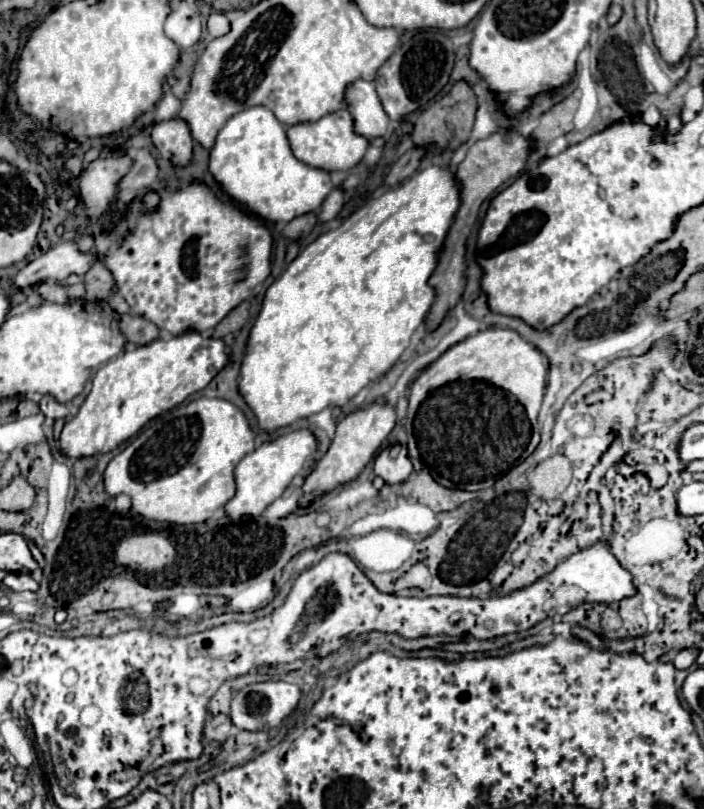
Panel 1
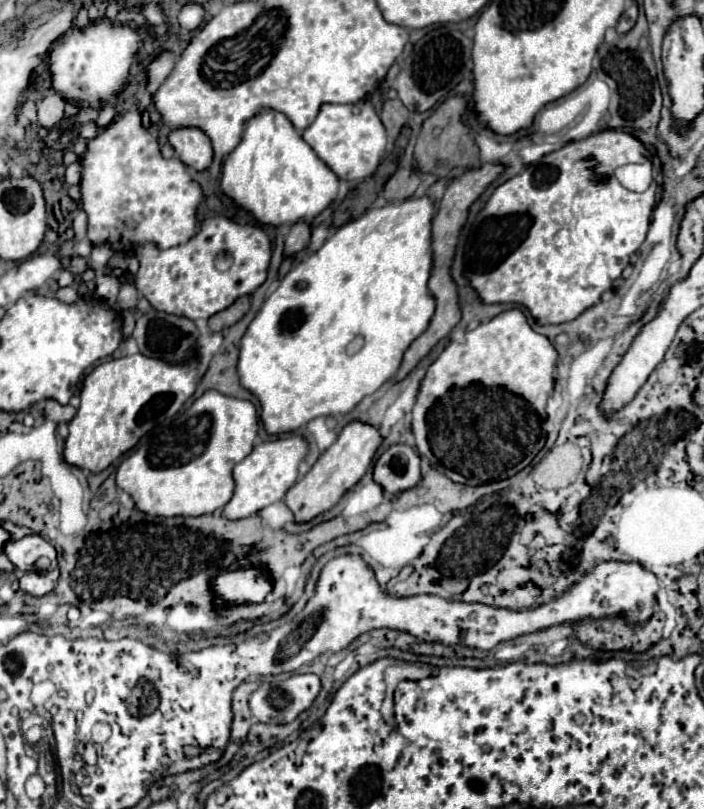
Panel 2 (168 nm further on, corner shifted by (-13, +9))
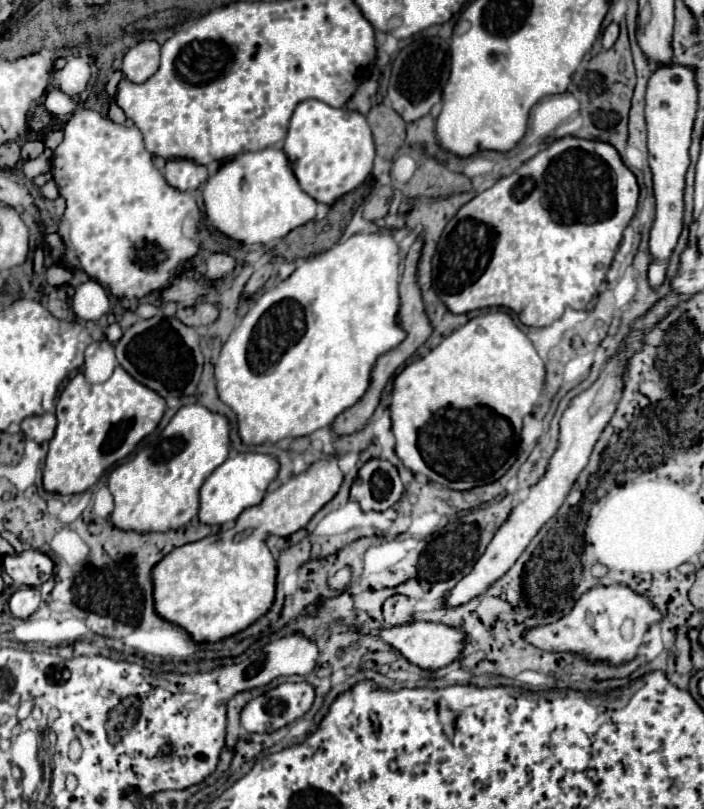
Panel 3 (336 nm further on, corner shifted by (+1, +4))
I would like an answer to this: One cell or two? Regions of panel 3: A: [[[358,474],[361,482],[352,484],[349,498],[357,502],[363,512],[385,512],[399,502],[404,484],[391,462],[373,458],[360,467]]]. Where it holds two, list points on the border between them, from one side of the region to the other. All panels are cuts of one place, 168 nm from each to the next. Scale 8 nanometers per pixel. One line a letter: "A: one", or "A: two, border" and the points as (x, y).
A: one

